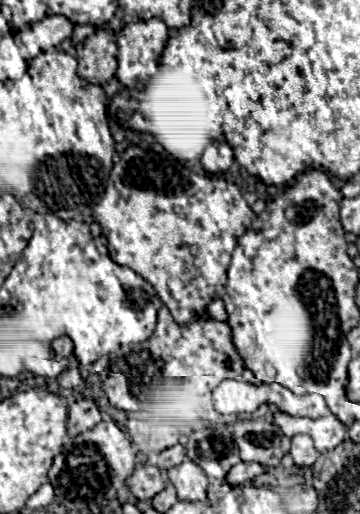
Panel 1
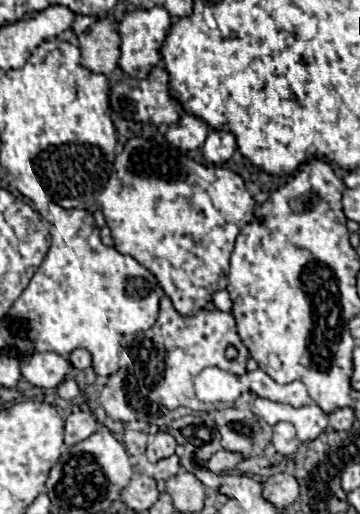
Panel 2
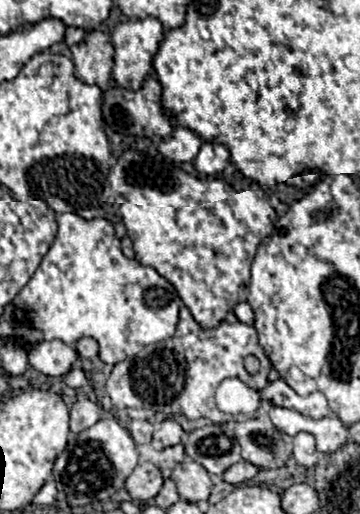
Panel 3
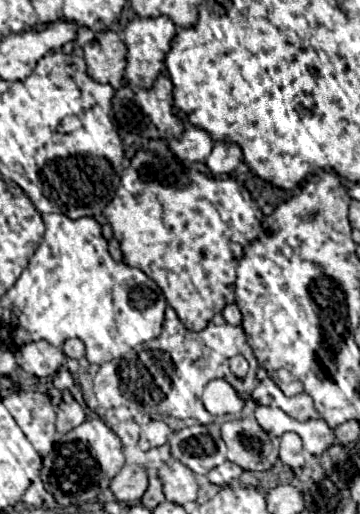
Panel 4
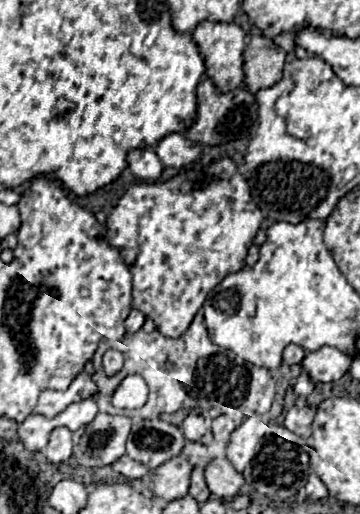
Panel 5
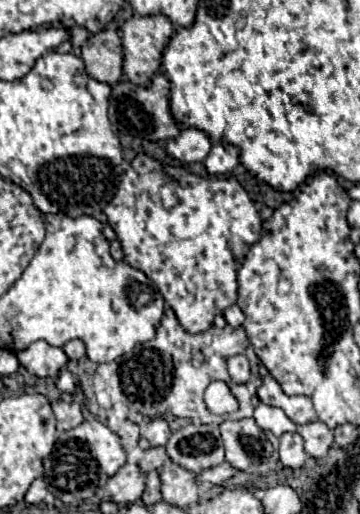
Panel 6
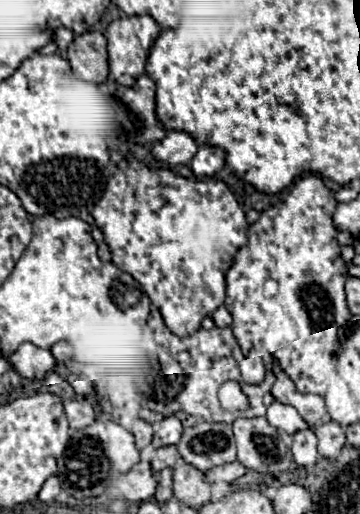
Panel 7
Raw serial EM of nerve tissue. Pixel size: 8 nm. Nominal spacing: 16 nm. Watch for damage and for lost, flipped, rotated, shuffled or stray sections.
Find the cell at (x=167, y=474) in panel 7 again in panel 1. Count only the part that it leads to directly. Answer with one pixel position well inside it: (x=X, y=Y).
(x=162, y=502)

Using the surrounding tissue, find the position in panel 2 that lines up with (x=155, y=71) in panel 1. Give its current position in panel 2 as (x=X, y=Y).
(x=158, y=61)

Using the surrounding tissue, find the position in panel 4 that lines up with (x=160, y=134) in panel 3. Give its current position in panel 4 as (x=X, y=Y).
(x=173, y=133)

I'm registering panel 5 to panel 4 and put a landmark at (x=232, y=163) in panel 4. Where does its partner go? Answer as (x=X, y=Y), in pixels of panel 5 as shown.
(x=135, y=168)

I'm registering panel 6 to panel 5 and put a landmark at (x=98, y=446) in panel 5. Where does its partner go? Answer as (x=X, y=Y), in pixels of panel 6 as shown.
(x=253, y=451)

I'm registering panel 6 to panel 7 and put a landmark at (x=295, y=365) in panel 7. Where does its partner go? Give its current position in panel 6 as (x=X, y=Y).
(x=282, y=367)

